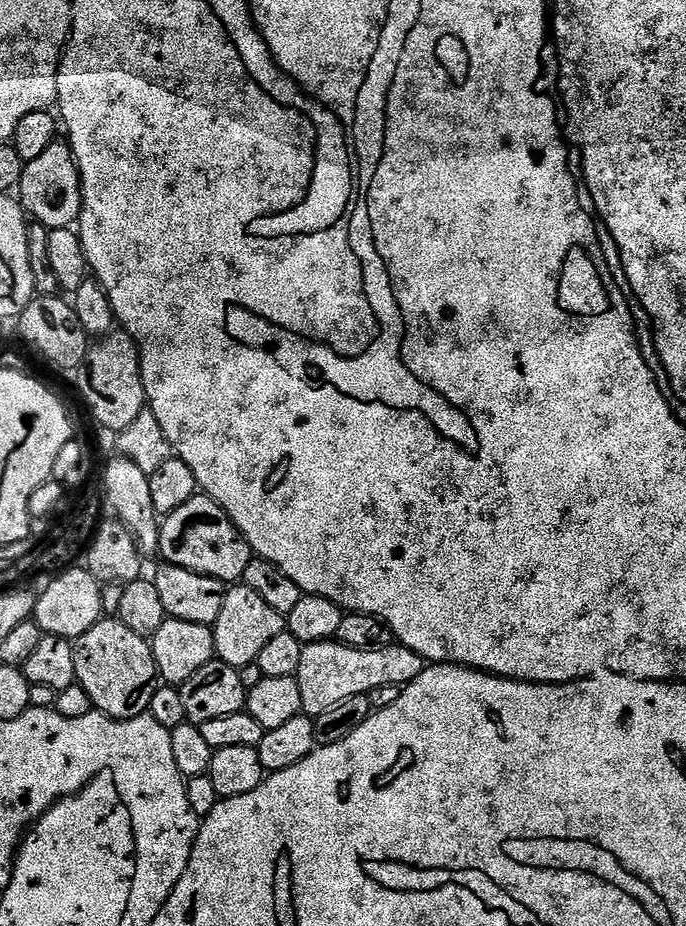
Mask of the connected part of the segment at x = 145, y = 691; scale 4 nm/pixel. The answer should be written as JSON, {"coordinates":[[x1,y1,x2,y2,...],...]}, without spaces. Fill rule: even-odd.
{"coordinates":[[101,618,97,624,90,626,90,630,86,630,86,634,74,641,72,649,76,683,82,686,82,690,86,690,86,694,90,694,90,702,95,711,115,720,129,720,148,712,150,698,154,698,158,687,158,673,152,645,145,637,130,630,130,626,126,626,118,618]]}

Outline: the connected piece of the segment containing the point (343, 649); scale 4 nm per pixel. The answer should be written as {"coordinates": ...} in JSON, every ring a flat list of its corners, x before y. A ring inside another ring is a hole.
{"coordinates":[[323,640,303,645,295,678,302,689,304,712,315,718,326,714,330,706,346,702,346,698,368,696,378,687,395,684,406,686,414,678,418,678,425,667,423,658,399,642,389,642,374,648,351,648,336,640]]}

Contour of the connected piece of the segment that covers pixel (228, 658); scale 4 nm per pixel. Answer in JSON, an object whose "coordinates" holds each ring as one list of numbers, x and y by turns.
{"coordinates":[[237,582,224,593,222,611,218,614,212,628,214,634,215,659,226,662,230,666,247,670,252,668,261,651,269,641,286,630,286,617,278,614,271,606,250,586]]}

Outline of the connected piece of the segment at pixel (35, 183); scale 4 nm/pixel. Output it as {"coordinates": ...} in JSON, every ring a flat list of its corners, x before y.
{"coordinates":[[57,142,46,146,38,158,27,161,18,185,18,199,27,215,45,228,71,228,80,219,82,210,82,186,80,171,67,142]]}

